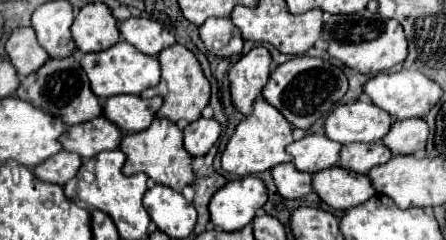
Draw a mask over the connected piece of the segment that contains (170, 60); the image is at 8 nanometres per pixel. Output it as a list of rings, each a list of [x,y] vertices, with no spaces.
[[[175,43],[173,47],[167,47],[165,51],[159,53],[159,63],[161,63],[161,81],[157,87],[149,87],[147,91],[141,93],[141,97],[163,97],[163,107],[157,111],[157,117],[167,117],[173,123],[177,121],[197,121],[201,117],[203,107],[209,103],[211,97],[211,83],[201,71],[201,65],[197,57],[183,45]]]

